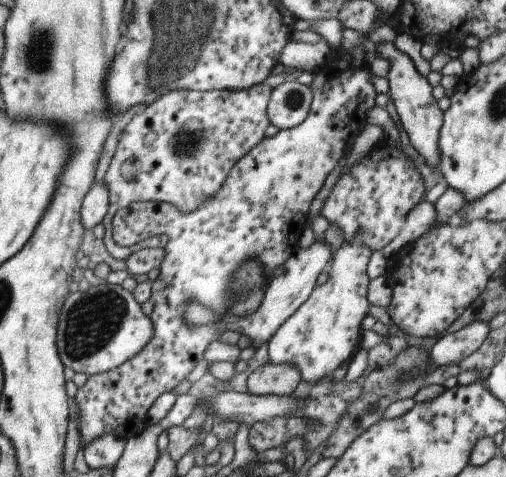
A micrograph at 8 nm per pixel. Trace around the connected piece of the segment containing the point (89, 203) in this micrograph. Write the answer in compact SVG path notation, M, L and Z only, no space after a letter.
M93 182L88 190L81 207L81 222L86 230L93 231L94 227L103 223L109 208L109 187L106 182Z

